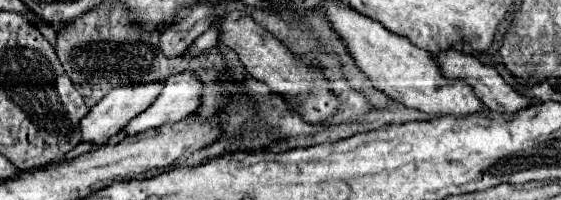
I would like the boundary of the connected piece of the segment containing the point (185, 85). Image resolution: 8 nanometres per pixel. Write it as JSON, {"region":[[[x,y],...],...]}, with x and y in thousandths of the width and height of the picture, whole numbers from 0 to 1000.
{"region":[[[344,365],[301,385],[280,505],[262,555],[234,595],[230,625],[223,635],[223,665],[244,675],[251,655],[287,635],[294,615],[316,615],[333,595],[358,525],[358,475],[362,475],[358,405]]]}

